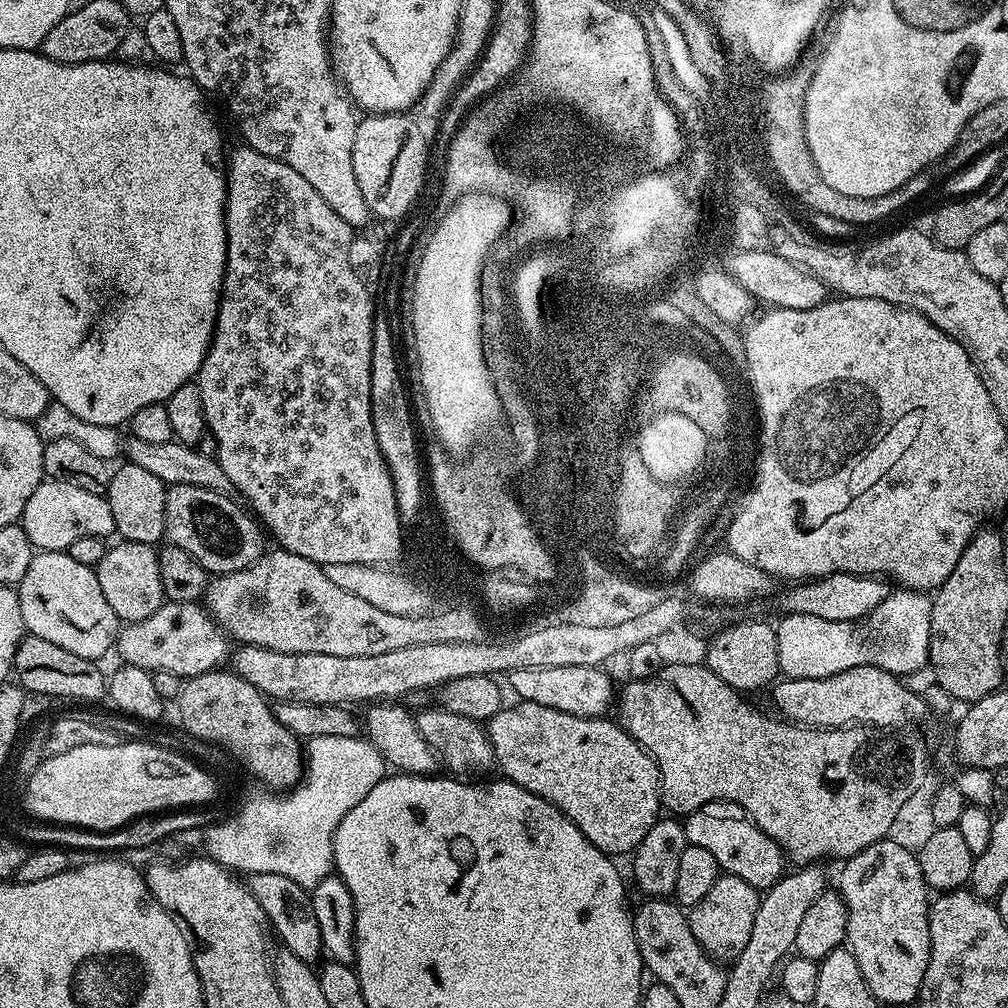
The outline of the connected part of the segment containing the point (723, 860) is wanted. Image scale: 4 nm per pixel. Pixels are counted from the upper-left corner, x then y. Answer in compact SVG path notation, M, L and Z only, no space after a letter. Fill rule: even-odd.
M717 802L707 805L699 812L687 813L682 823L688 843L702 846L702 850L710 850L710 854L718 858L721 873L742 878L742 882L750 882L750 886L758 890L769 889L785 875L784 851L753 820L749 820L736 804Z

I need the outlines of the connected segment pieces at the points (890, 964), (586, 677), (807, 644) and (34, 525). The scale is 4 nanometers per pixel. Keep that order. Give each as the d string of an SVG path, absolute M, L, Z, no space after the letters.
M885 838L847 857L843 864L838 891L848 911L846 944L858 962L858 970L862 970L862 978L866 978L870 990L881 1005L908 1004L911 1000L913 1003L920 995L922 978L930 962L930 889L924 881L917 853L903 849L898 842Z
M529 666L522 670L514 670L507 673L506 680L512 687L512 692L516 695L517 701L526 704L537 704L538 706L550 706L550 710L562 710L566 714L574 714L582 718L604 718L609 715L608 707L613 707L618 696L617 685L612 685L610 677L604 673L603 667L594 666Z
M900 588L889 591L888 597L857 627L852 622L826 622L826 618L814 618L814 614L781 615L780 624L775 625L778 638L778 662L780 671L788 678L826 678L842 674L854 666L873 664L892 673L897 678L908 678L911 672L928 664L930 650L930 614L932 613L932 596L927 592L915 592L912 588Z
M47 478L40 481L34 494L30 494L30 502L26 502L24 507L22 526L30 538L33 549L41 552L63 552L78 538L108 538L116 530L114 514L110 510L107 495L90 494L90 490L82 490L82 486Z

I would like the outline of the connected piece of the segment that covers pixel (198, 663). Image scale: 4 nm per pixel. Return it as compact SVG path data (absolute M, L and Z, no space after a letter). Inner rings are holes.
M199 603L161 604L150 618L142 618L133 624L121 627L114 645L120 651L124 664L145 668L147 672L169 672L181 678L197 676L221 667L224 659L229 659L229 637L213 622L207 611Z

